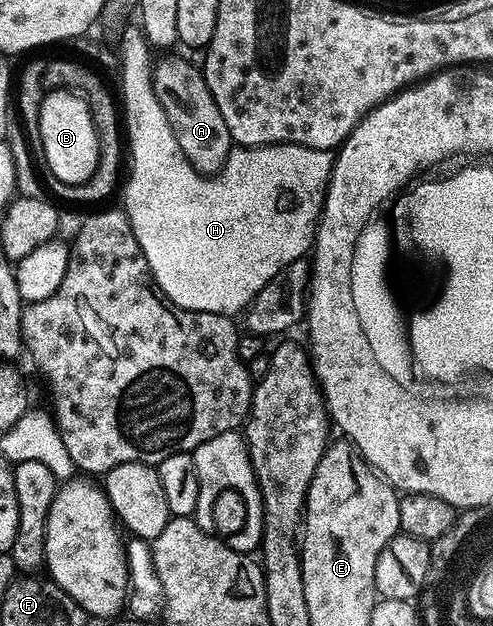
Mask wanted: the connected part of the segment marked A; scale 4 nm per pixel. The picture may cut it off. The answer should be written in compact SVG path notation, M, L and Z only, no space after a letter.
M166 58L152 70L152 89L160 100L172 124L176 144L198 174L215 176L221 173L232 149L228 124L216 108L216 100L206 83L206 75L182 58Z

